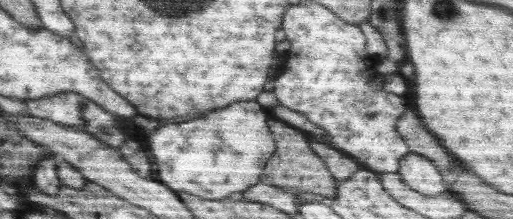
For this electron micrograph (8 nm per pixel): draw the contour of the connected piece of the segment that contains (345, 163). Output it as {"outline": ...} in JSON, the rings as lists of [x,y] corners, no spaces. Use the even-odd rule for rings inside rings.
{"outline":[[[309,141],[309,146],[322,158],[337,183],[344,182],[361,167],[356,159],[322,142]]]}

